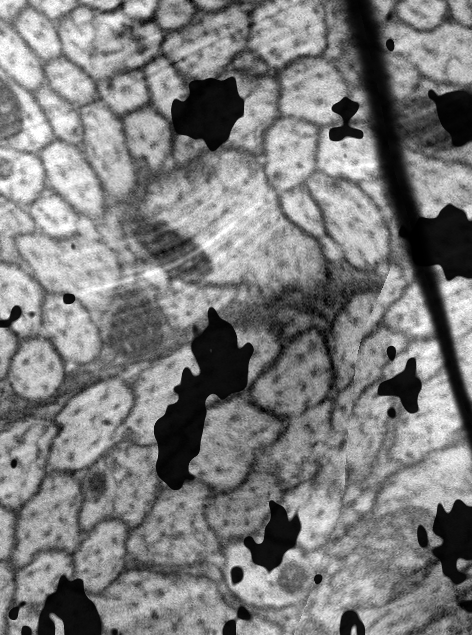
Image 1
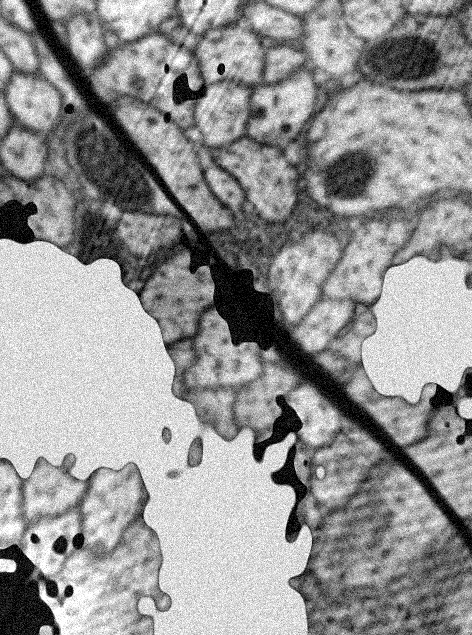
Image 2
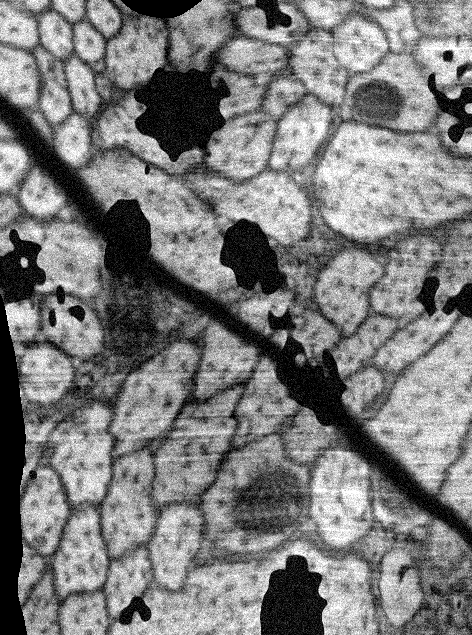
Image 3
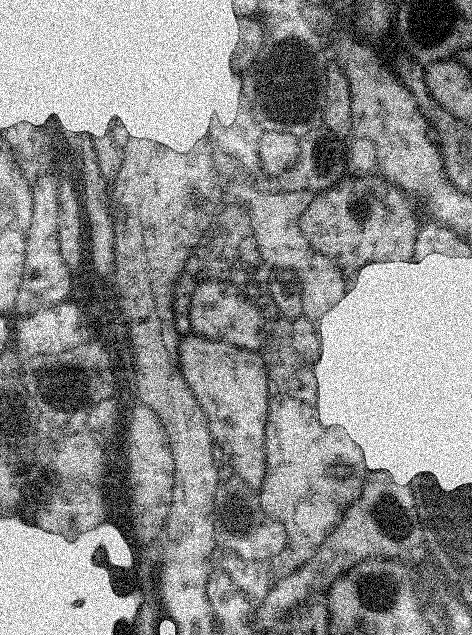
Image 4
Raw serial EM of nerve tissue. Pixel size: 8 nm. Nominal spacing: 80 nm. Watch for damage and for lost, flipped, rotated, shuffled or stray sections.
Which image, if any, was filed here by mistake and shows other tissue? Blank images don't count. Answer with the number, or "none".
4

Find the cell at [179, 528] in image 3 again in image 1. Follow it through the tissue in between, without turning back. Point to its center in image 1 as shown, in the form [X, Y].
[98, 560]

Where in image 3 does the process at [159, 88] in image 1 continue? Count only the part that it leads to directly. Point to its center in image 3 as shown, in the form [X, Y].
[79, 77]

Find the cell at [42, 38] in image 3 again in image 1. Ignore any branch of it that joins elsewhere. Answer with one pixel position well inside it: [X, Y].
[139, 2]

